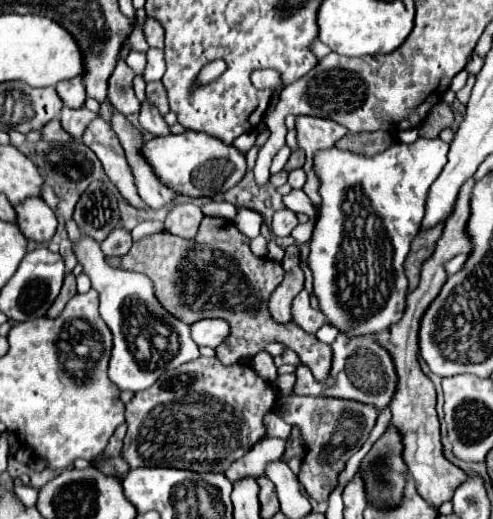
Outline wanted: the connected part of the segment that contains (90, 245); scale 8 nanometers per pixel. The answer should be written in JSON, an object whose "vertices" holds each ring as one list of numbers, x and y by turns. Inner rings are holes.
{"vertices":[[83,236,73,244,73,254,83,266,83,272,91,278,93,288,99,292,101,318,113,330,109,378,119,390,147,390,163,372,199,358,199,348,195,346,195,342,191,342,189,326,179,322,177,318,171,318,171,314,167,314,167,310,163,310,163,306,155,302,153,286,147,276,111,268,103,260,99,244,89,236]]}

